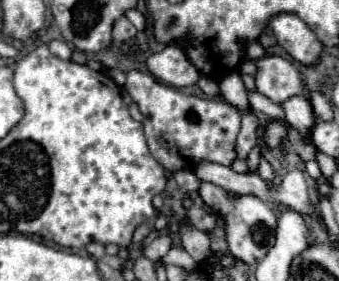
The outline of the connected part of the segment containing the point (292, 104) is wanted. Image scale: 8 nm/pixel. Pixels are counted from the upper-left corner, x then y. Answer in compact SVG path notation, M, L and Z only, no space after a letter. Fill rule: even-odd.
M289 97L287 101L281 103L283 111L285 111L285 117L287 117L287 123L297 129L299 133L305 133L309 135L315 119L313 119L313 109L311 109L311 103L305 99L305 97Z

